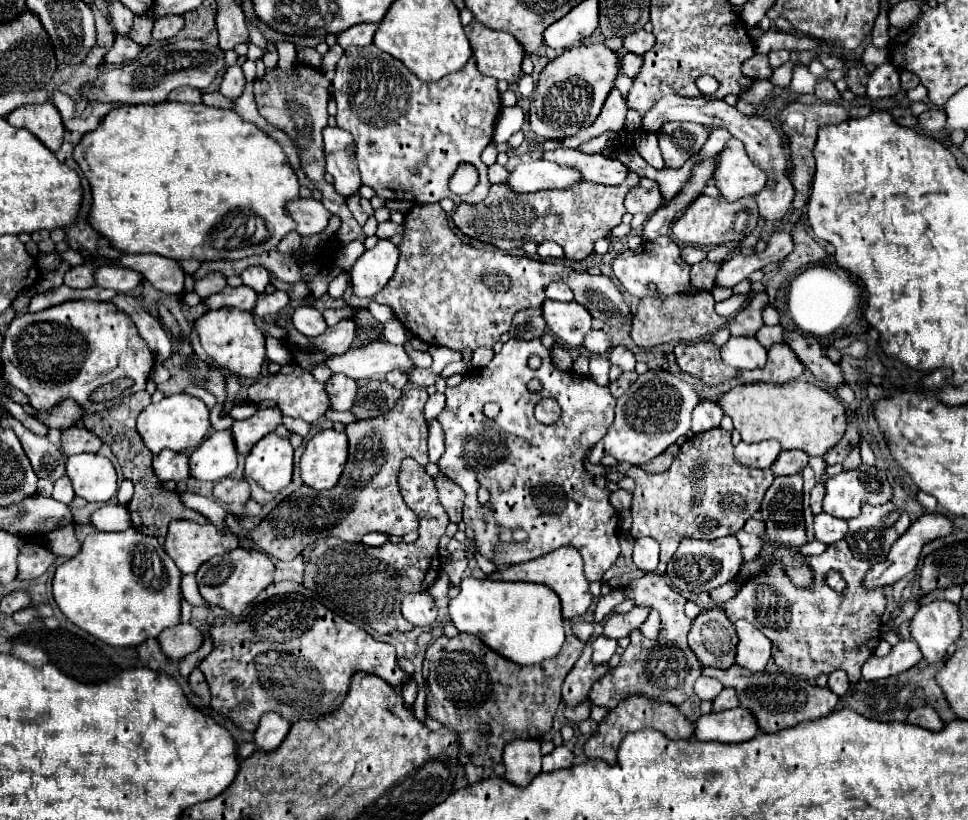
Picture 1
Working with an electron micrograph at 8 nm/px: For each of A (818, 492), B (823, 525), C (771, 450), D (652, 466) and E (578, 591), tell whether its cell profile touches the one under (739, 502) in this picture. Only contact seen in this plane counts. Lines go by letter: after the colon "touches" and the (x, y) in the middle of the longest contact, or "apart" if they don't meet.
A: apart
B: apart
C: touches (746, 466)
D: touches (664, 470)
E: apart

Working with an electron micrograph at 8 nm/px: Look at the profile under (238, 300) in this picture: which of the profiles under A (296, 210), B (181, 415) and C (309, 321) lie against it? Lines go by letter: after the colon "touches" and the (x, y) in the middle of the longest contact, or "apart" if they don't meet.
A: apart
B: apart
C: apart

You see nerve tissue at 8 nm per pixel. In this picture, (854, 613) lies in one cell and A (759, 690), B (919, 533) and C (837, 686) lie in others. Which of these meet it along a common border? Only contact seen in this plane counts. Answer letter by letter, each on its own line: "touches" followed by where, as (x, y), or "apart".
A: touches (796, 675)
B: touches (863, 579)
C: touches (844, 671)

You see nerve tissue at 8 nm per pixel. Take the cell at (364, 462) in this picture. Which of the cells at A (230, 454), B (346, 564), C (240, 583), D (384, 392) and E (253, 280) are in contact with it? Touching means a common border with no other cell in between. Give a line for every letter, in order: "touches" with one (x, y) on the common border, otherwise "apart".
A: apart
B: touches (403, 497)
C: touches (262, 551)
D: touches (385, 411)
E: apart

